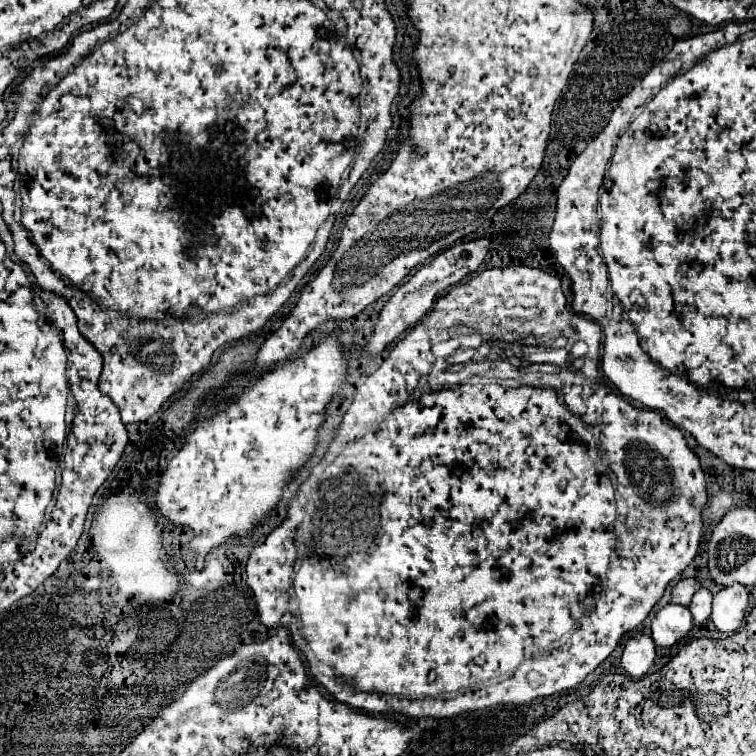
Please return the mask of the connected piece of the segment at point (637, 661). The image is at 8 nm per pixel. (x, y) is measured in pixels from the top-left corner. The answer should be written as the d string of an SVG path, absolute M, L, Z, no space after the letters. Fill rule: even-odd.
M635 635L627 641L621 655L621 665L627 671L627 675L639 679L653 667L653 661L655 661L655 643L649 635Z

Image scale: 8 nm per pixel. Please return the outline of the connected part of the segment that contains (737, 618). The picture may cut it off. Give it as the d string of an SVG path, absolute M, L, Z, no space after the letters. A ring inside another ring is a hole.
M731 585L721 589L713 597L711 621L723 633L735 633L741 629L745 619L745 609L749 605L749 593L741 585Z

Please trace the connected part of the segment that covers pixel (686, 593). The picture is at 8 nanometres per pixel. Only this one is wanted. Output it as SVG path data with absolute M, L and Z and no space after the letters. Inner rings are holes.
M689 577L689 579L681 579L675 589L673 589L673 603L677 605L689 605L693 595L701 589L701 583L695 579L695 577Z

